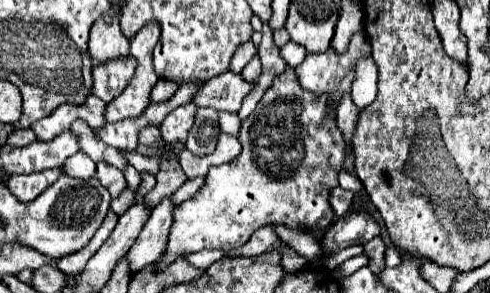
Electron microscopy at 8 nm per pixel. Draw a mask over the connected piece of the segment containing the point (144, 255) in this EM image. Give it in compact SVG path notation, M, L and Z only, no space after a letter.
M166 197L148 217L142 233L130 247L130 253L126 253L126 259L130 261L130 275L138 273L150 263L156 263L158 257L166 251L168 233L172 227L172 211L174 203L172 197Z

